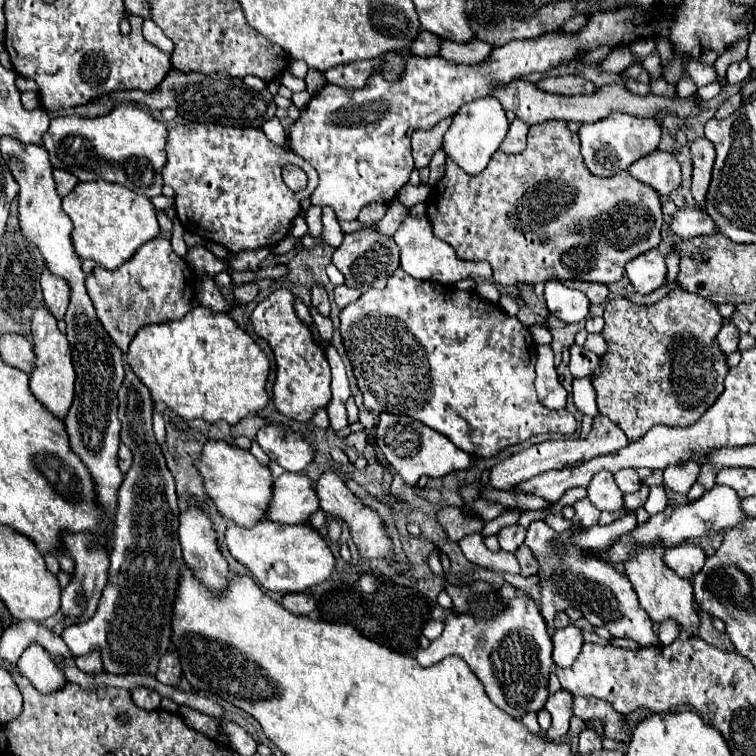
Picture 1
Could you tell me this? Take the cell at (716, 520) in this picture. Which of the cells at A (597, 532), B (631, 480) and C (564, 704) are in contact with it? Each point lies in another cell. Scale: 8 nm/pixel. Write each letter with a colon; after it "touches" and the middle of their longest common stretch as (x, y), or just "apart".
A: touches (615, 541)
B: apart
C: apart

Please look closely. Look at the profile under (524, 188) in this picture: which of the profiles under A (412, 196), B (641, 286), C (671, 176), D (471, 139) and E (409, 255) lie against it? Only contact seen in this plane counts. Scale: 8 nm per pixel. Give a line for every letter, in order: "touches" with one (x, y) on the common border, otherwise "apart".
A: touches (429, 194)
B: touches (636, 256)
C: touches (643, 182)
D: touches (466, 172)
E: touches (454, 249)

